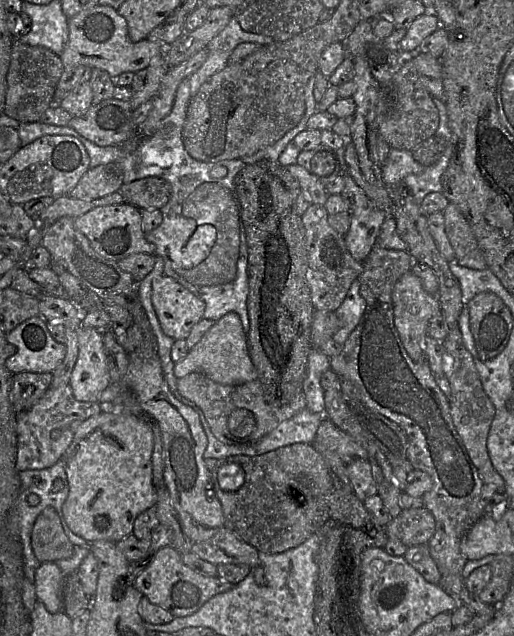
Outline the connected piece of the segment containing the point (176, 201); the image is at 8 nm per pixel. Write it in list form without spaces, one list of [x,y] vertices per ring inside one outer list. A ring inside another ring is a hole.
[[[233,16],[227,26],[207,45],[208,56],[204,64],[188,79],[184,79],[176,92],[173,108],[160,123],[160,129],[150,137],[140,139],[140,145],[134,152],[125,152],[118,146],[98,146],[89,141],[73,128],[55,126],[41,122],[21,123],[18,132],[22,147],[30,145],[35,140],[47,135],[67,135],[79,139],[90,157],[90,167],[111,163],[120,157],[123,172],[123,185],[146,177],[160,177],[171,185],[171,196],[167,204],[160,210],[162,223],[146,234],[148,242],[156,247],[156,263],[153,270],[138,282],[140,302],[148,316],[152,331],[158,344],[158,355],[165,380],[172,394],[183,397],[177,390],[177,378],[174,375],[175,363],[171,359],[171,349],[174,339],[167,336],[162,329],[159,318],[152,303],[152,284],[162,276],[174,278],[177,282],[195,294],[205,303],[203,318],[214,322],[230,312],[235,312],[242,323],[245,334],[249,332],[249,315],[247,310],[248,297],[248,251],[242,219],[242,209],[238,200],[235,177],[247,165],[260,160],[278,162],[282,152],[297,134],[307,129],[309,118],[318,111],[318,103],[314,98],[316,76],[313,75],[306,86],[306,110],[299,124],[287,132],[281,139],[250,156],[238,159],[221,160],[219,162],[201,162],[193,159],[184,148],[182,130],[187,108],[191,98],[198,92],[201,85],[214,73],[222,70],[227,64],[235,47],[241,43],[250,42],[260,45],[270,45],[275,41],[265,35],[244,31]],[[167,124],[176,126],[167,133]]]

